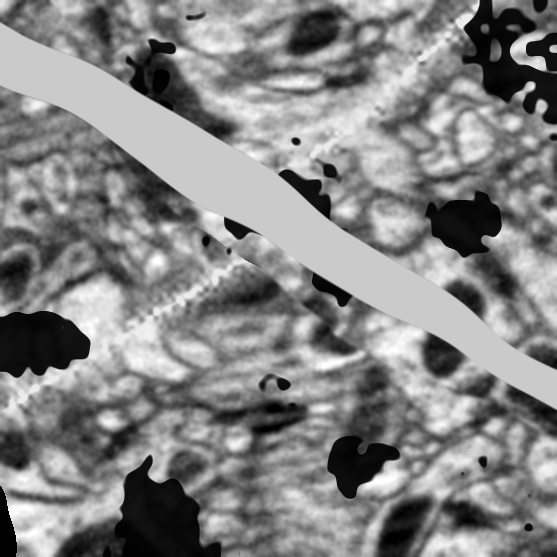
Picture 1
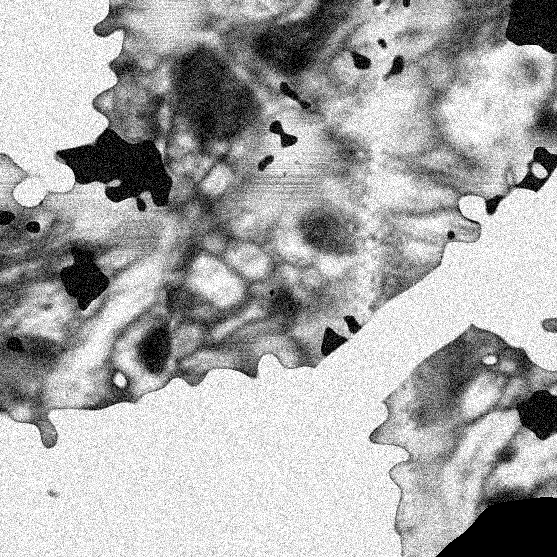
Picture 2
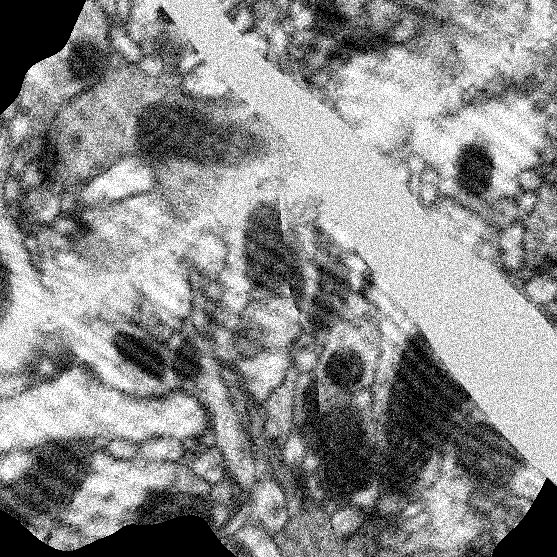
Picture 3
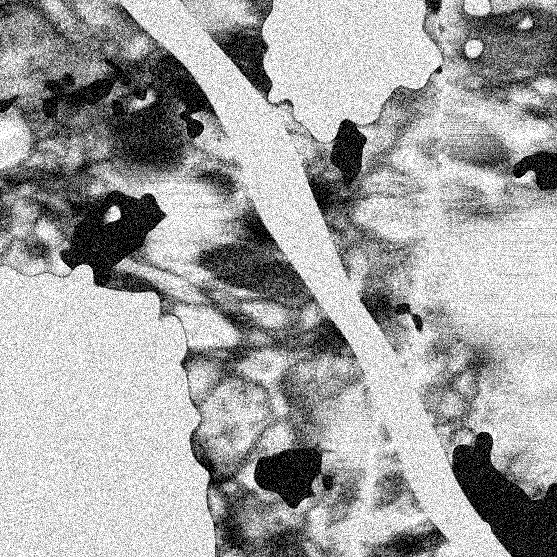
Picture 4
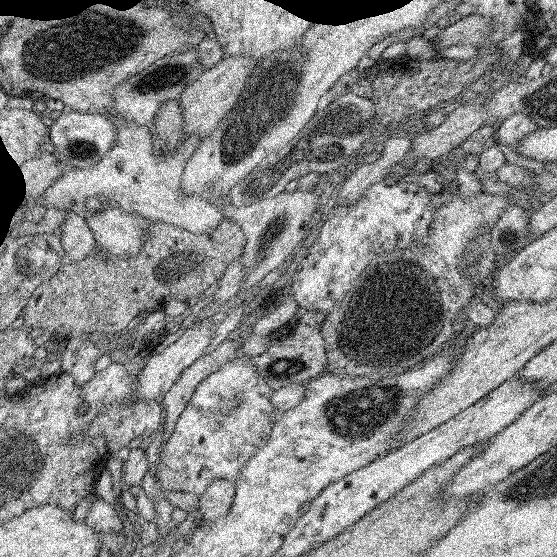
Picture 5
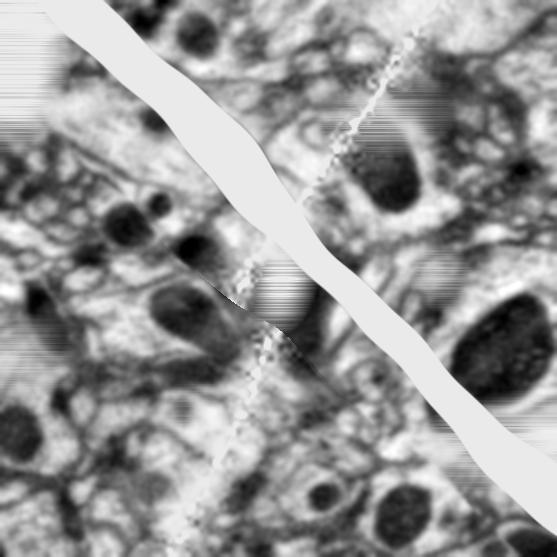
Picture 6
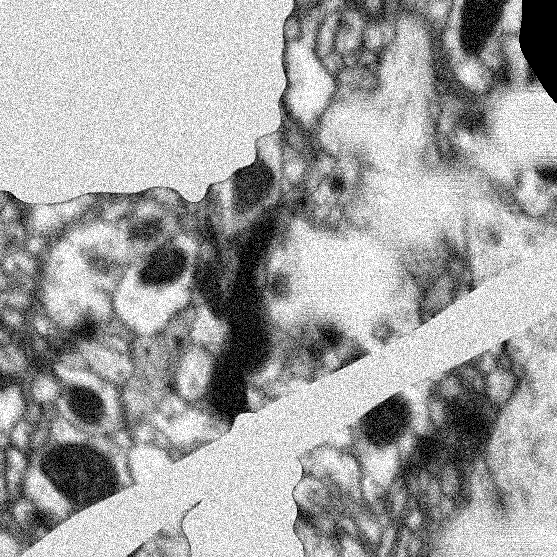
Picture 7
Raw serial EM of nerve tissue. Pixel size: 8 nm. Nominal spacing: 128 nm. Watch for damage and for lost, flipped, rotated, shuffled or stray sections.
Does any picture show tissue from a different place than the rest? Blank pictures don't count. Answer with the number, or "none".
5

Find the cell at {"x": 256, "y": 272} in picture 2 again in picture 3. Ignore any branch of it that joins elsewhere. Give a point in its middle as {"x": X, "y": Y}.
{"x": 209, "y": 249}

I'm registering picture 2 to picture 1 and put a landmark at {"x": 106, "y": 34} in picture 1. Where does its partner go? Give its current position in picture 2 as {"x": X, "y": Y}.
{"x": 144, "y": 70}

